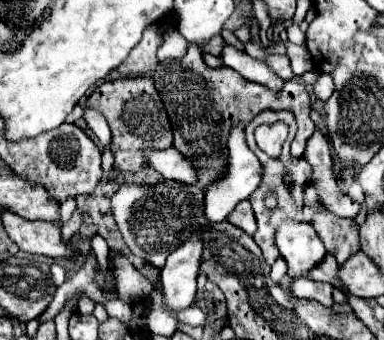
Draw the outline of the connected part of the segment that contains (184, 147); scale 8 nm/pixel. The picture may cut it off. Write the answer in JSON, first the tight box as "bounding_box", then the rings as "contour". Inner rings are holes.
{"bounding_box":[152,43,316,189],"contour":[[[190,43],[186,53],[180,59],[168,59],[158,63],[152,73],[156,89],[166,105],[168,117],[174,129],[174,147],[184,153],[194,167],[198,169],[198,187],[204,189],[210,181],[216,181],[222,175],[222,167],[226,165],[226,133],[230,125],[238,121],[240,125],[248,125],[260,111],[264,109],[288,109],[296,113],[298,133],[292,143],[294,157],[302,157],[308,137],[316,131],[310,119],[310,95],[302,83],[286,81],[282,91],[270,91],[260,83],[252,83],[234,69],[212,69],[204,63],[204,53],[196,43]]]}

